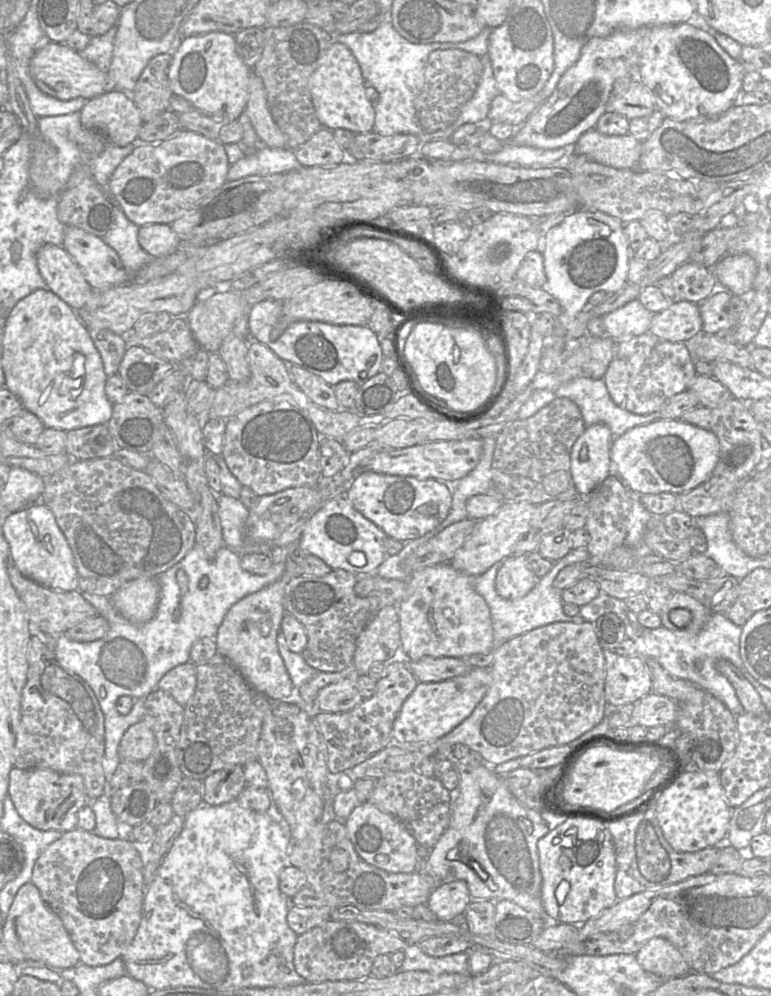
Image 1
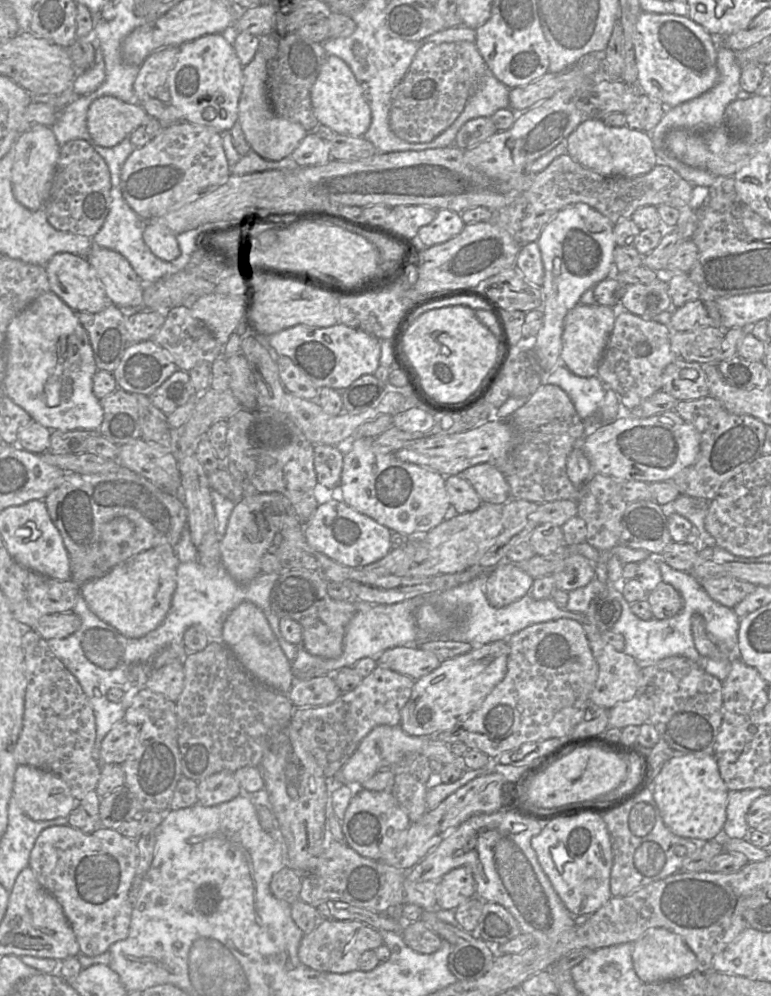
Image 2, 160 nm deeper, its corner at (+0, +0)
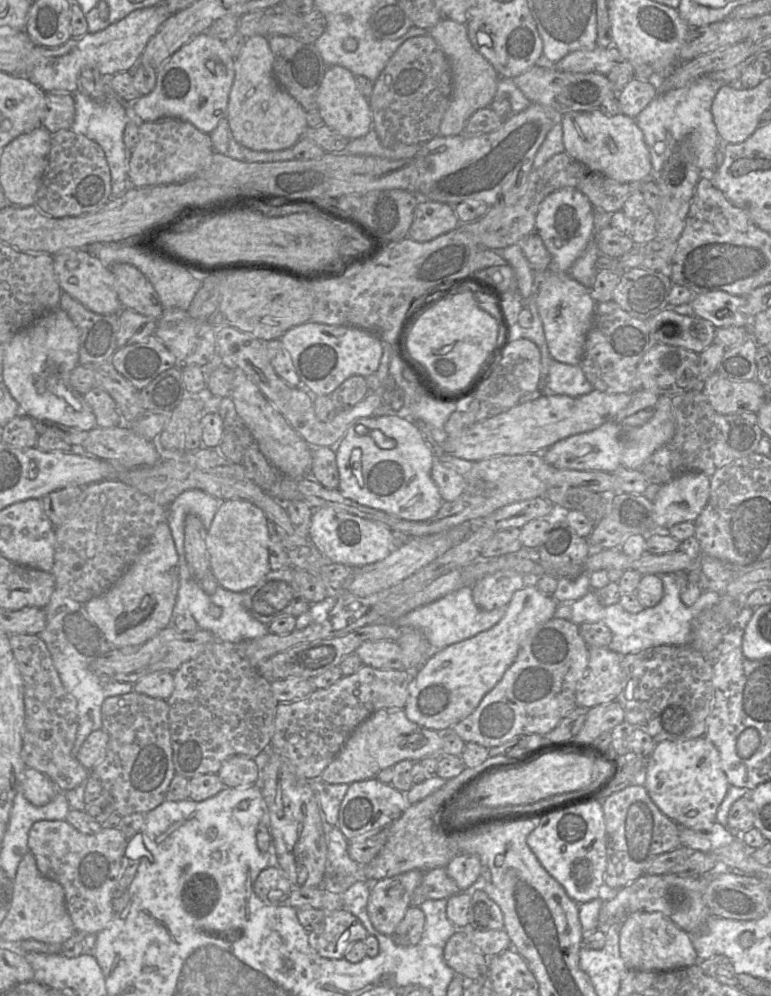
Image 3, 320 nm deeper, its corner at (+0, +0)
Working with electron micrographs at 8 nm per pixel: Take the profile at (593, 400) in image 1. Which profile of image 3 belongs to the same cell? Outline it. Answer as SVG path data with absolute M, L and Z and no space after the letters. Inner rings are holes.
M552 359L549 374L541 386L542 394L578 397L594 390L580 365L570 365Z

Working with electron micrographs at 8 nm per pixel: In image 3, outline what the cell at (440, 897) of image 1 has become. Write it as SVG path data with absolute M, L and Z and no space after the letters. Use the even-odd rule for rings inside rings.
M458 854L446 866L446 872L456 882L460 892L470 892L480 886L481 862L476 854Z

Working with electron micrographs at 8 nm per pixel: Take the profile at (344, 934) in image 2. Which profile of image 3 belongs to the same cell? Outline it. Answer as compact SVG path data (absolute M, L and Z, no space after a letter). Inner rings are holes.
M348 910L326 912L323 921L308 934L310 946L322 957L342 959L350 946L369 936L361 921Z

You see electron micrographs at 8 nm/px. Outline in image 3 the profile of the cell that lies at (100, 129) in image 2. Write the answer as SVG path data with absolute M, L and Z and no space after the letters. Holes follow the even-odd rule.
M201 33L176 51L157 71L154 89L133 102L133 117L140 122L153 122L163 118L178 118L195 126L203 133L210 134L219 121L226 118L230 90L235 69L234 59L224 41Z

